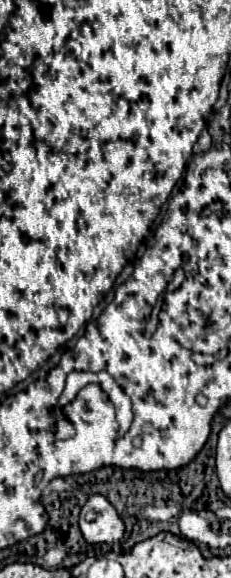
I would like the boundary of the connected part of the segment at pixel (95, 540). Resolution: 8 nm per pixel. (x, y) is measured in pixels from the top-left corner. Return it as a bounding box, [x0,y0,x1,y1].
[79,494,124,544]

